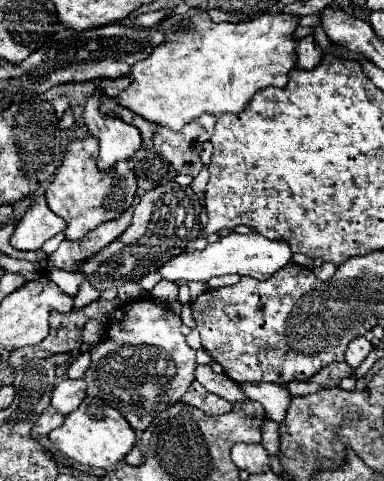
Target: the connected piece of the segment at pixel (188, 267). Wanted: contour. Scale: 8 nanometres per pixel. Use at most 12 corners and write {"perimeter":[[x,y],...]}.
{"perimeter":[[235,234],[183,252],[165,280],[267,280],[293,258],[283,240]]}

